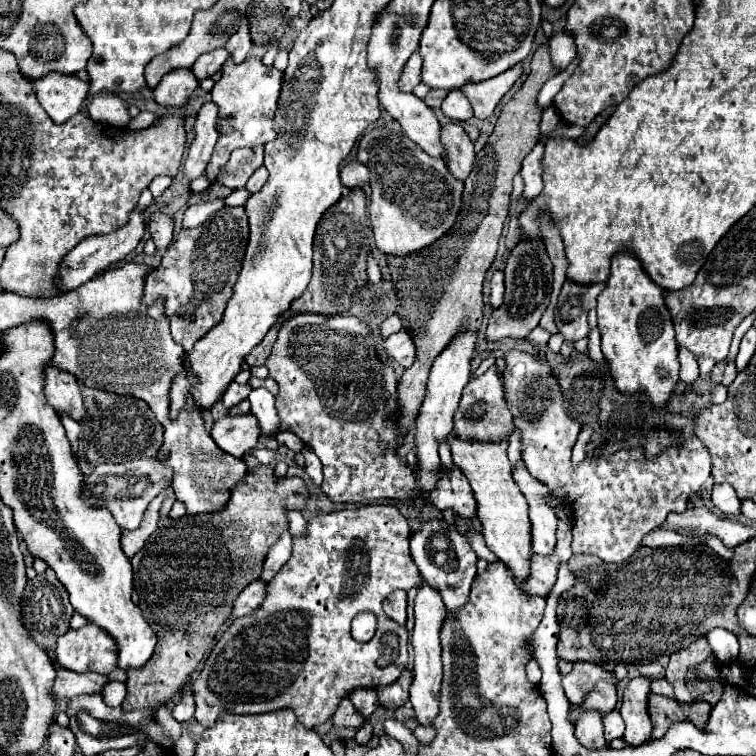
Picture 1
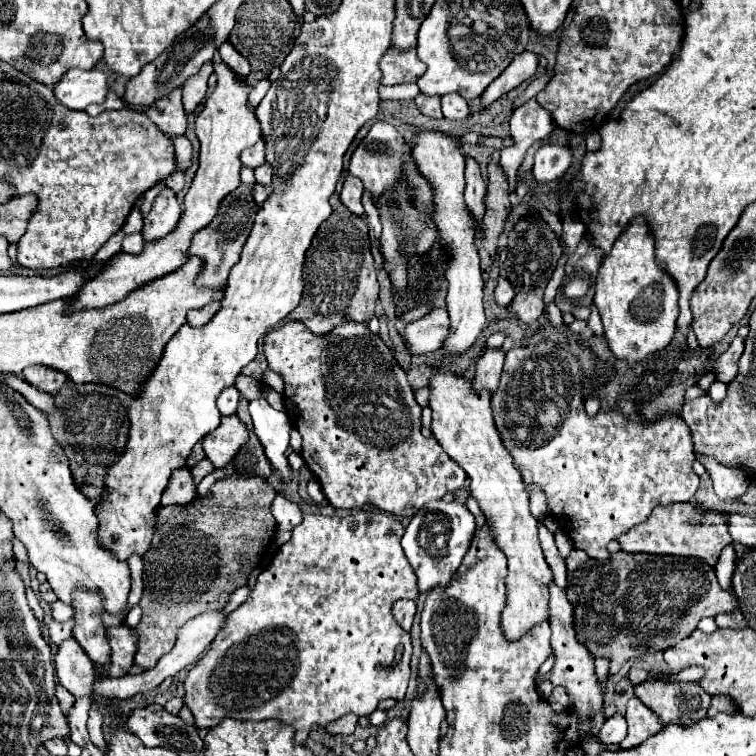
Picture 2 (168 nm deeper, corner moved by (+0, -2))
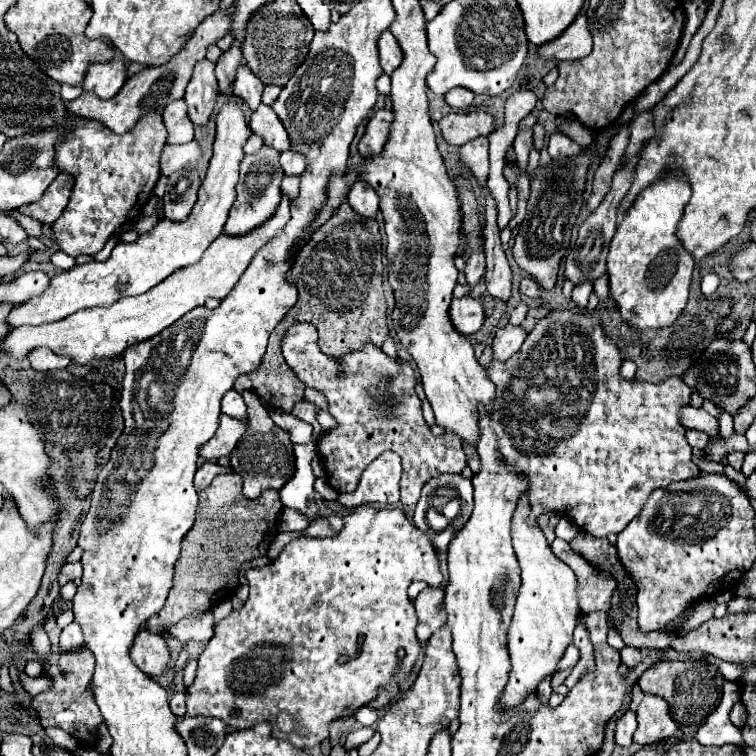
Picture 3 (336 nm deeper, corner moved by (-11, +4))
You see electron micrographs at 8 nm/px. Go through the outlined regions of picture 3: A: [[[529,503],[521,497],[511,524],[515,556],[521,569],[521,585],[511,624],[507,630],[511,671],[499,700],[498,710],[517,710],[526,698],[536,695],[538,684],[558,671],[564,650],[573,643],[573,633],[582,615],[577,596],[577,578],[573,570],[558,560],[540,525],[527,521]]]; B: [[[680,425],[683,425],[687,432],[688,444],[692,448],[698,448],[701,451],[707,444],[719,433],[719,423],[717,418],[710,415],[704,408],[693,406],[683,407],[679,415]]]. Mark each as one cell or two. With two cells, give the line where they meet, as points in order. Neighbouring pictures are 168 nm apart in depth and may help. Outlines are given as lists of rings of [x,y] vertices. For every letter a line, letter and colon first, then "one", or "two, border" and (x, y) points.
A: one
B: two, border (687, 429), (699, 429), (711, 438)

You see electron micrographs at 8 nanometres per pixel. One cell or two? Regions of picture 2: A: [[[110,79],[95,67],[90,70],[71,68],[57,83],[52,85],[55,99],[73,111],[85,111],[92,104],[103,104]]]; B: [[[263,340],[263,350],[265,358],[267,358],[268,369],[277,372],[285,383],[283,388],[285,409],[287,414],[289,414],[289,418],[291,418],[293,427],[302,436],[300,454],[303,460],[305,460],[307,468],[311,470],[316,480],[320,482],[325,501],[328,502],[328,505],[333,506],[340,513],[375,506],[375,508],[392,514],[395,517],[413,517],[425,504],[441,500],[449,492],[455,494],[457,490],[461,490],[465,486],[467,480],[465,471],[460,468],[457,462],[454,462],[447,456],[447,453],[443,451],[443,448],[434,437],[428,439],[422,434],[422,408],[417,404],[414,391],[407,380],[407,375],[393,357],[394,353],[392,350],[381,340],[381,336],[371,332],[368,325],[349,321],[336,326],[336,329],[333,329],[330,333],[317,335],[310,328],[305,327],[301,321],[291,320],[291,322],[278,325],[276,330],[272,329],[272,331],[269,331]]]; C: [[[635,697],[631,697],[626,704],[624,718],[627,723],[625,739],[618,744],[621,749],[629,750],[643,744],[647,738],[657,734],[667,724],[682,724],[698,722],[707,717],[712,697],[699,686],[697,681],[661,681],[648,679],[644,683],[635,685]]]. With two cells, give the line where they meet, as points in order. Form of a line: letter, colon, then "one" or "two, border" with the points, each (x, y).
A: one
B: one
C: two, border (635, 697), (658, 718), (662, 726)

